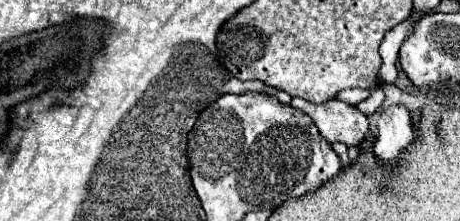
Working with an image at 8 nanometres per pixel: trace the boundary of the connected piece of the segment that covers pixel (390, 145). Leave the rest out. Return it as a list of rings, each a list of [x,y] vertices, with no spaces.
[[[392,105],[382,111],[378,119],[378,139],[374,143],[374,153],[378,159],[394,163],[412,139],[412,117],[404,105]]]

